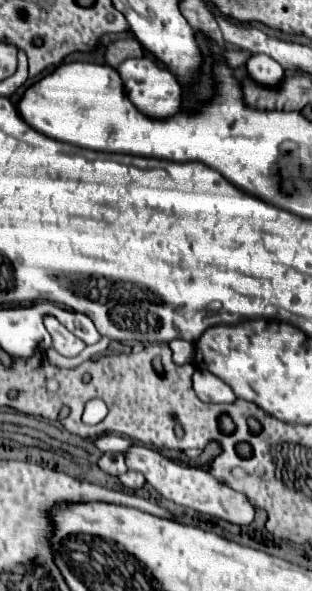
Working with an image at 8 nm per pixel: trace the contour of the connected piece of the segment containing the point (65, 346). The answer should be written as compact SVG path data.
M58 338L58 342L54 342L52 346L62 356L76 356L76 354L80 354L86 348L86 344L80 338Z

